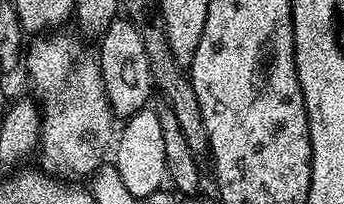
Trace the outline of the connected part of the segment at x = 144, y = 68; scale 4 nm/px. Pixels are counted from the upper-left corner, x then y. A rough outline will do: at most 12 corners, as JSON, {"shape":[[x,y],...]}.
{"shape":[[117,16],[99,42],[100,71],[117,119],[154,94],[146,44]]}

